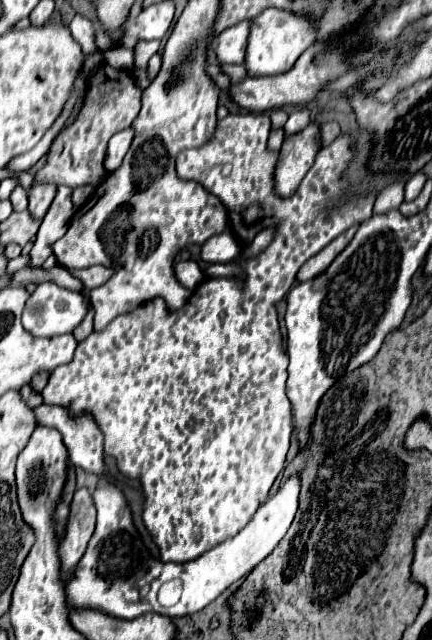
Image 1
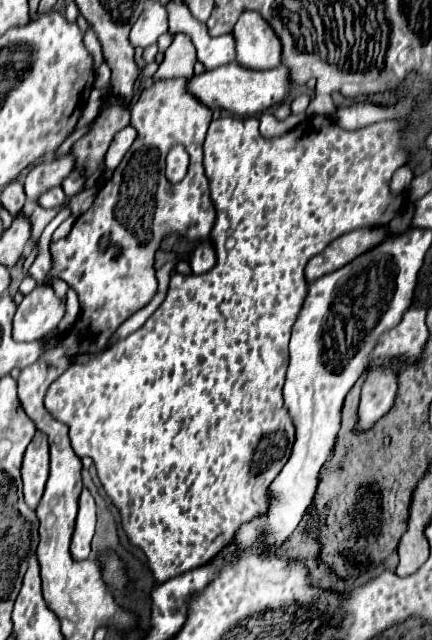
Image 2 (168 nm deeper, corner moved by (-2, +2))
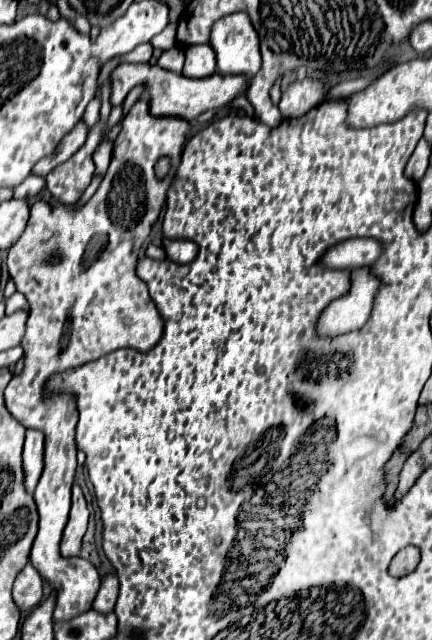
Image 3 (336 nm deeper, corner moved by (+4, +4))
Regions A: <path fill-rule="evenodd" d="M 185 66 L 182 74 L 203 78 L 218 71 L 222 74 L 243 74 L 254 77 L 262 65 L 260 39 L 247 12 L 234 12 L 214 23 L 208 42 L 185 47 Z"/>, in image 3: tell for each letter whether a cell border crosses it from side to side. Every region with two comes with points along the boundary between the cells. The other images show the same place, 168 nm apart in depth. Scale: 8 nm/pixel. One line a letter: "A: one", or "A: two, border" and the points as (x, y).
A: two, border (209, 42), (215, 53), (215, 68), (217, 70)

